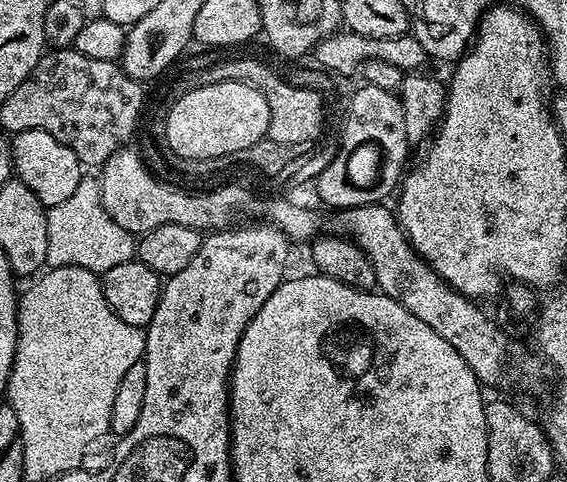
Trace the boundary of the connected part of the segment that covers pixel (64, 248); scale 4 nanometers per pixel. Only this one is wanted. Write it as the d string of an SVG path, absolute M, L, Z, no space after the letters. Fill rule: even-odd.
M84 177L73 193L61 205L47 208L49 249L47 267L80 267L102 277L117 265L132 262L137 255L136 236L130 235L105 209L101 201L98 178Z

